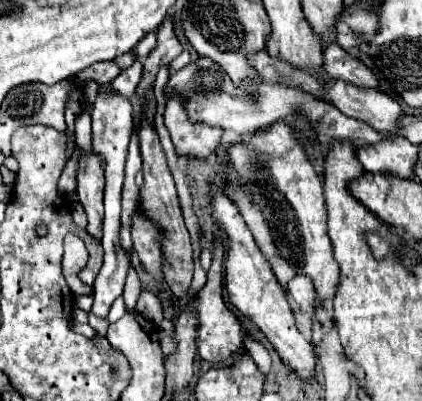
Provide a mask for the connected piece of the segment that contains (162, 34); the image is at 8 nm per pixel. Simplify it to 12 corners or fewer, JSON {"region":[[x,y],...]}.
{"region":[[173,19],[157,29],[157,47],[143,63],[137,91],[145,95],[159,67],[171,63],[183,45],[175,35]]}

